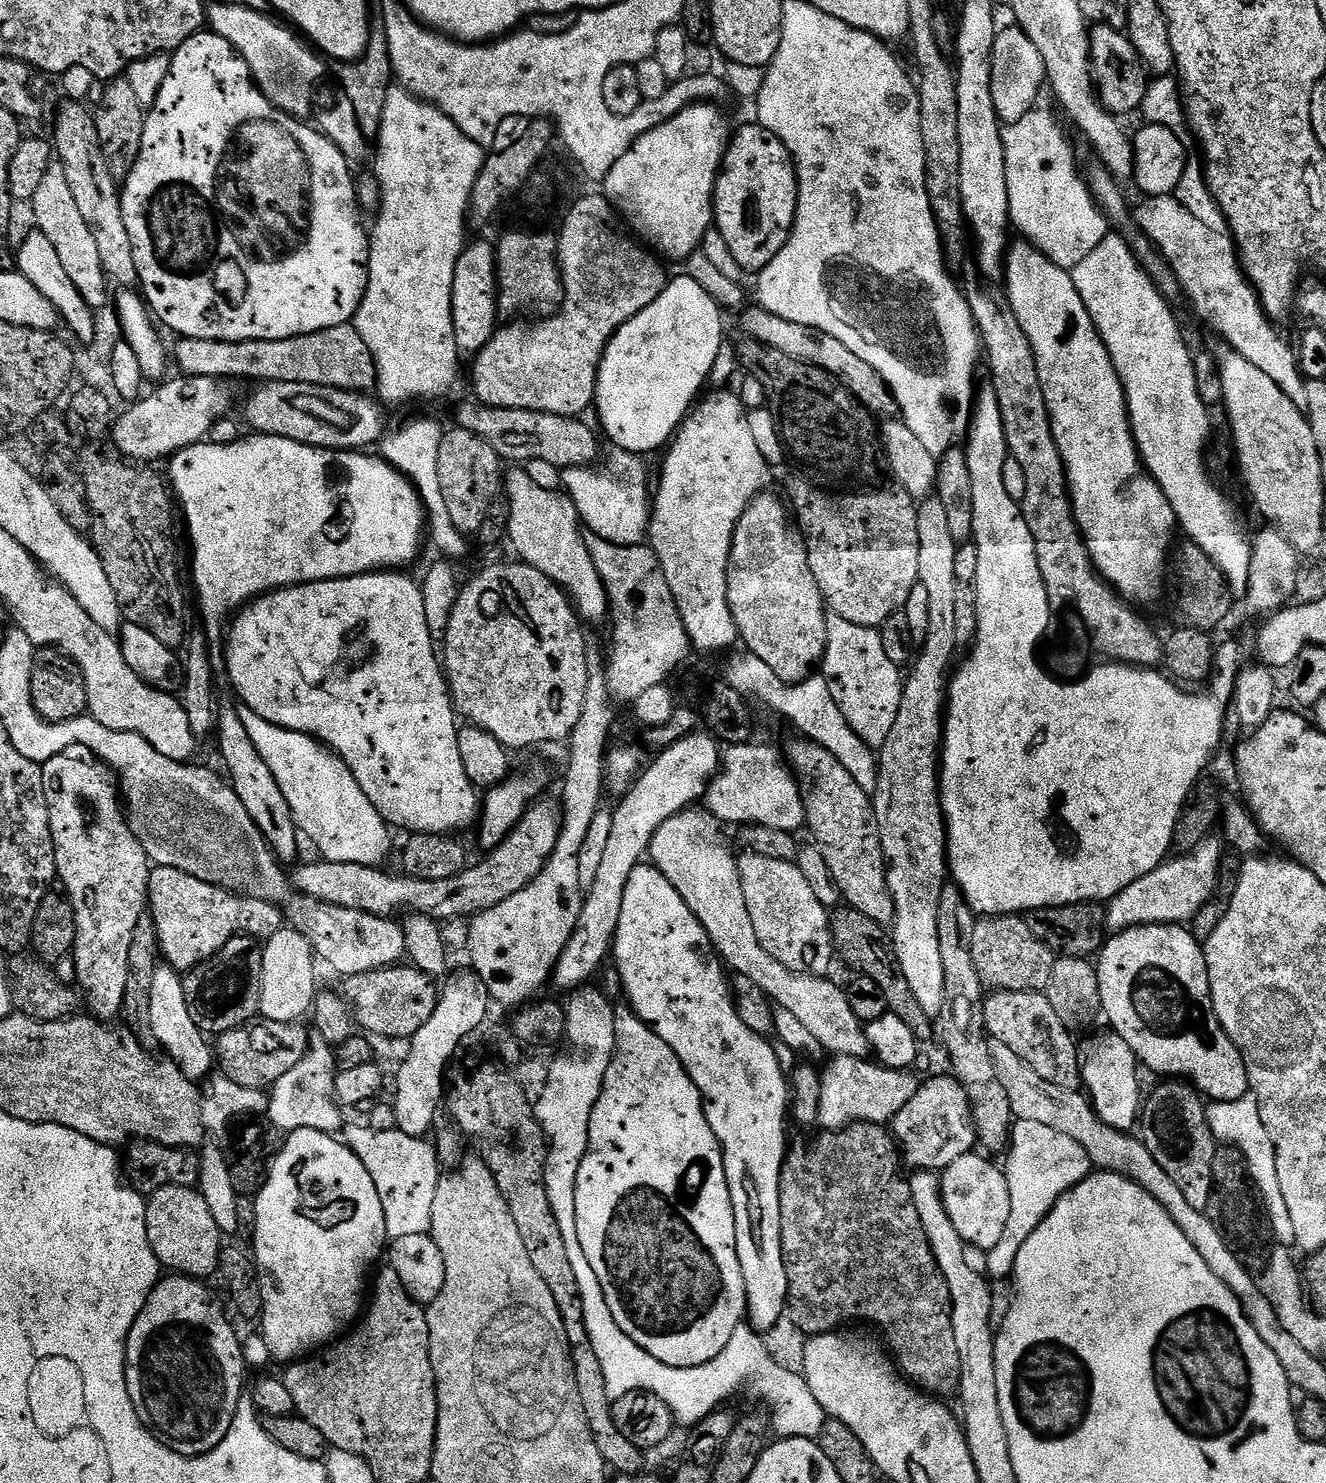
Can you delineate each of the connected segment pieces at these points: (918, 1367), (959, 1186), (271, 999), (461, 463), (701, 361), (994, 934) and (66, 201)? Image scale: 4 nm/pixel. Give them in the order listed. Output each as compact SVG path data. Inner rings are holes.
M850 1124L836 1131L824 1130L821 1136L807 1148L796 1144L787 1149L784 1164L780 1167L780 1225L782 1226L782 1254L788 1279L788 1307L786 1313L805 1337L820 1336L824 1332L843 1329L851 1320L865 1320L873 1324L884 1335L883 1343L897 1369L921 1392L937 1398L955 1397L960 1391L962 1358L958 1358L958 1342L952 1329L952 1299L946 1286L946 1278L934 1258L934 1250L926 1238L922 1218L918 1218L918 1206L914 1206L912 1186L907 1179L900 1180L902 1160L898 1155L898 1144L891 1131L882 1124Z
M976 1155L958 1158L958 1162L950 1162L950 1166L943 1169L940 1197L946 1206L946 1214L950 1214L950 1222L954 1222L954 1230L958 1230L965 1245L978 1247L988 1253L998 1246L1006 1231L1006 1221L1010 1218L1010 1186L999 1163L991 1164L987 1155Z
M285 926L266 941L263 949L259 1015L274 1022L303 1021L303 1016L307 1017L311 1013L318 991L316 968L312 965L314 953L310 942L295 928Z
M456 426L445 431L442 446L438 450L438 483L442 485L442 498L446 498L446 510L450 514L450 522L462 533L479 533L482 522L490 510L490 506L501 495L502 461L500 455L478 434L470 434L470 430Z
M683 274L673 275L668 285L630 322L626 322L608 343L608 349L600 363L596 383L595 411L600 411L599 427L603 435L613 440L624 452L656 452L663 449L675 437L677 429L692 412L704 384L709 383L711 368L718 350L726 342L724 320L719 304L694 282L694 278Z
M1020 914L977 919L970 954L974 954L974 970L978 970L978 978L984 983L985 989L992 992L1044 992L1050 982L1050 970L1054 970L1054 962L1058 958L1057 953L1049 950L1046 942L1030 931L1027 919Z
M54 162L50 170L46 170L38 191L32 196L30 207L32 207L32 216L36 219L35 227L46 234L54 250L58 250L58 259L65 267L66 274L70 274L70 280L74 282L82 298L93 310L100 310L107 300L109 303L110 281L102 266L102 254L98 254L98 242L94 242L94 234L90 226L86 226L86 218L82 218L82 213L78 211L78 205L74 202L66 179L66 170L62 170L58 162Z

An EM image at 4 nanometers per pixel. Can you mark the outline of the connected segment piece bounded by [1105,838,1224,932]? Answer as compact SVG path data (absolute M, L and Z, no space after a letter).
M1204 840L1189 854L1173 857L1137 882L1132 882L1126 890L1109 901L1105 911L1105 925L1111 931L1117 932L1136 925L1189 923L1219 889L1224 846L1217 840Z

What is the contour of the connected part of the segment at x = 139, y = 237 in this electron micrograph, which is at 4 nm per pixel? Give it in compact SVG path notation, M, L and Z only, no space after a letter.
M201 30L194 33L182 46L171 53L172 65L166 74L166 82L162 82L162 90L158 90L158 98L152 108L147 109L144 121L144 133L142 134L142 150L138 154L138 162L134 162L134 170L122 181L122 191L120 194L120 205L122 206L122 218L126 222L126 234L130 234L130 246L134 250L134 266L138 277L139 287L143 290L145 299L149 302L149 307L154 311L155 317L165 329L177 332L180 338L206 338L207 340L285 340L295 336L305 336L326 330L330 326L347 324L353 319L358 310L358 306L364 300L364 292L368 288L368 246L370 243L369 233L366 228L360 225L361 213L358 211L358 188L352 185L352 172L346 157L340 153L338 146L334 146L325 137L323 132L312 128L303 119L290 116L280 108L275 108L268 99L256 87L256 82L252 78L252 72L248 68L248 63L235 52L226 38L222 38L218 33L211 30Z

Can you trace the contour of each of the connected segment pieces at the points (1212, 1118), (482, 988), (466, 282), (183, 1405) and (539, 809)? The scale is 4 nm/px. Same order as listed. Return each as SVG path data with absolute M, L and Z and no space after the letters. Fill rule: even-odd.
M1249 1094L1234 1102L1218 1100L1209 1103L1206 1108L1208 1125L1217 1141L1238 1149L1246 1158L1250 1174L1258 1186L1264 1199L1264 1207L1268 1209L1268 1218L1272 1225L1275 1239L1281 1245L1295 1245L1294 1225L1290 1222L1290 1210L1286 1210L1286 1201L1282 1198L1282 1186L1278 1186L1278 1166L1274 1142L1270 1142L1270 1134L1266 1134L1266 1126L1262 1126L1262 1118L1258 1110L1256 1097Z
M471 966L460 968L457 972L449 971L442 983L444 988L442 984L434 1014L410 1037L408 1053L396 1072L396 1097L390 1100L397 1119L395 1127L404 1134L421 1138L429 1135L427 1132L436 1120L436 1111L445 1103L444 1071L448 1063L455 1058L460 1043L486 1024L488 1007L494 1004L486 990L486 982L482 982L476 969Z
M476 240L465 247L454 270L454 294L452 295L454 334L461 353L475 354L488 345L496 335L498 323L498 281L496 279L496 249L484 240Z
M172 1274L161 1279L128 1335L124 1373L130 1402L144 1427L170 1450L183 1456L202 1456L214 1450L232 1425L244 1388L244 1352L224 1312L212 1301L207 1283Z
M537 799L533 803L514 826L512 833L499 846L491 849L485 855L488 856L485 860L465 867L454 878L416 880L407 874L391 876L383 872L385 869L380 866L371 868L350 862L304 864L300 868L300 876L304 880L312 880L310 895L325 904L346 906L350 910L362 910L366 914L385 918L395 917L395 912L403 908L412 908L408 910L415 910L419 915L429 916L437 922L456 920L459 916L471 918L498 906L498 902L506 902L506 898L518 894L518 890L530 886L530 882L542 874L546 862L554 854L562 819L561 801L544 799Z

